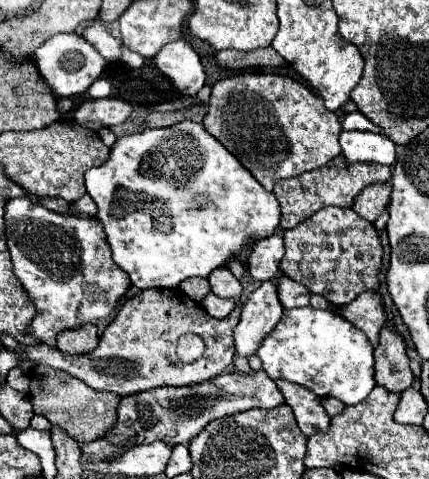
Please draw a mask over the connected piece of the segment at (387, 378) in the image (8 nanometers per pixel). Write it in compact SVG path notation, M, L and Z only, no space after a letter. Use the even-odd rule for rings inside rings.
M383 305L385 309L385 323L379 335L379 345L373 353L375 357L375 381L377 385L383 385L387 391L403 393L407 387L413 385L413 373L409 369L409 357L405 353L407 345L401 333L393 331L393 313Z

